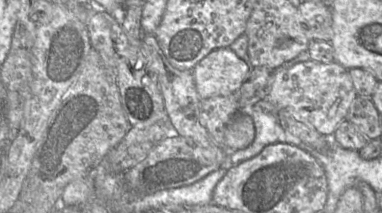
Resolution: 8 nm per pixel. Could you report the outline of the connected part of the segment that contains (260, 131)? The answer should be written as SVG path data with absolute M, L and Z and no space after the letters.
M253 107L250 115L254 122L255 138L245 149L228 151L227 165L237 165L257 156L264 147L274 143L288 143L300 148L300 139L286 132L277 120L274 112L262 107Z

